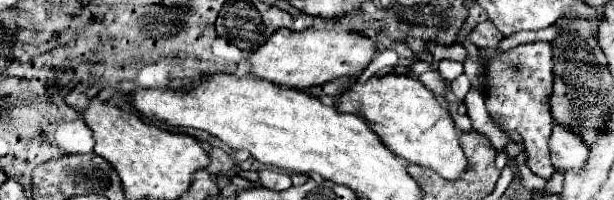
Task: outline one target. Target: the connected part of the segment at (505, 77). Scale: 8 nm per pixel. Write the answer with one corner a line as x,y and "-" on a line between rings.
490,20
480,22
470,34
470,40
486,52
486,72
484,72
484,102
490,116
498,118
502,130
514,130
524,138
524,150
528,154
530,170
540,178
550,178
554,174
554,166
550,164
548,140
554,126
554,118
550,114
550,96
552,96
552,46
550,42
532,42
526,46
516,46
506,52
500,52
498,42
504,36

